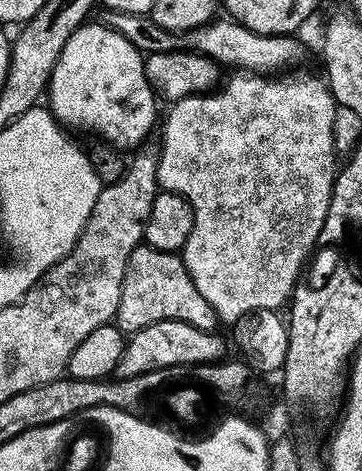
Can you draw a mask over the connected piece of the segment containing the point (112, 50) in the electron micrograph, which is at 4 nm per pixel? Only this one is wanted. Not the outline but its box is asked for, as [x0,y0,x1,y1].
[47,21,159,149]

